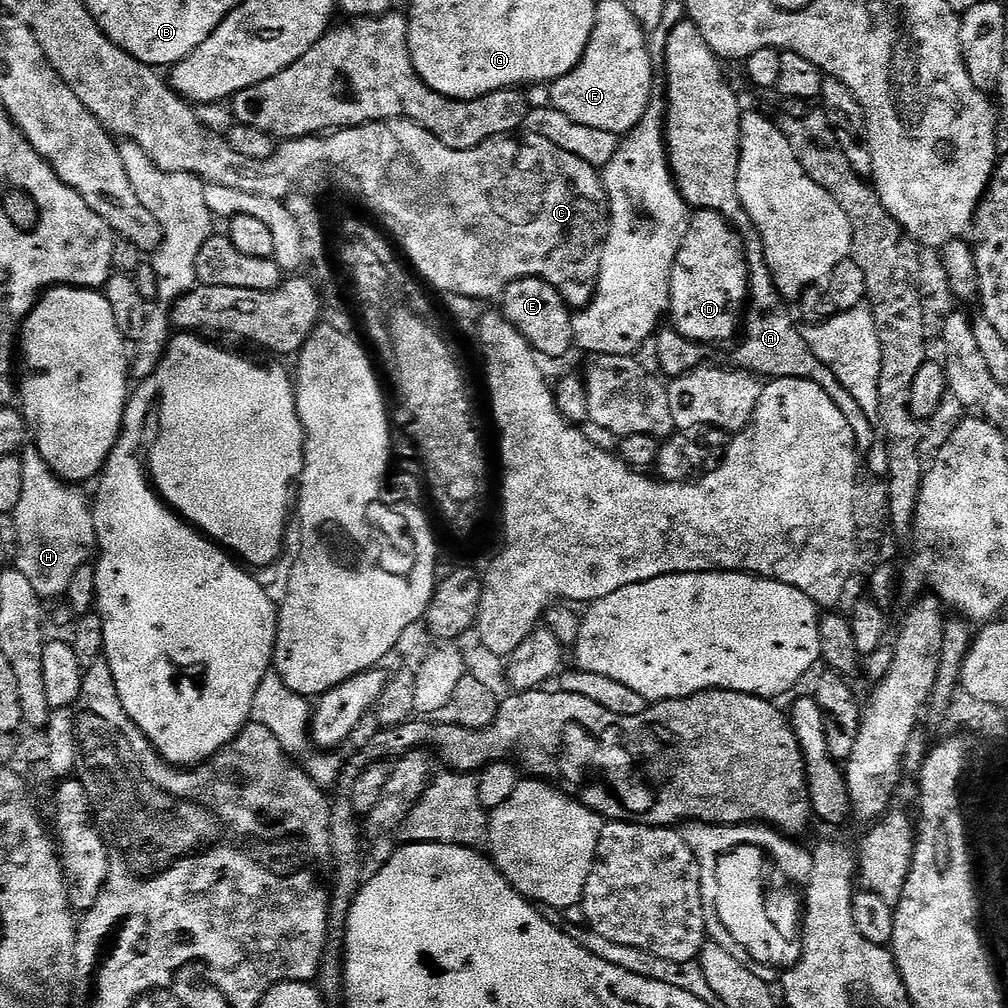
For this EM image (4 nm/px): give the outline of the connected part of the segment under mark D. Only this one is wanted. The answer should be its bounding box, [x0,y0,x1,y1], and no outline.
[670,211,750,344]

